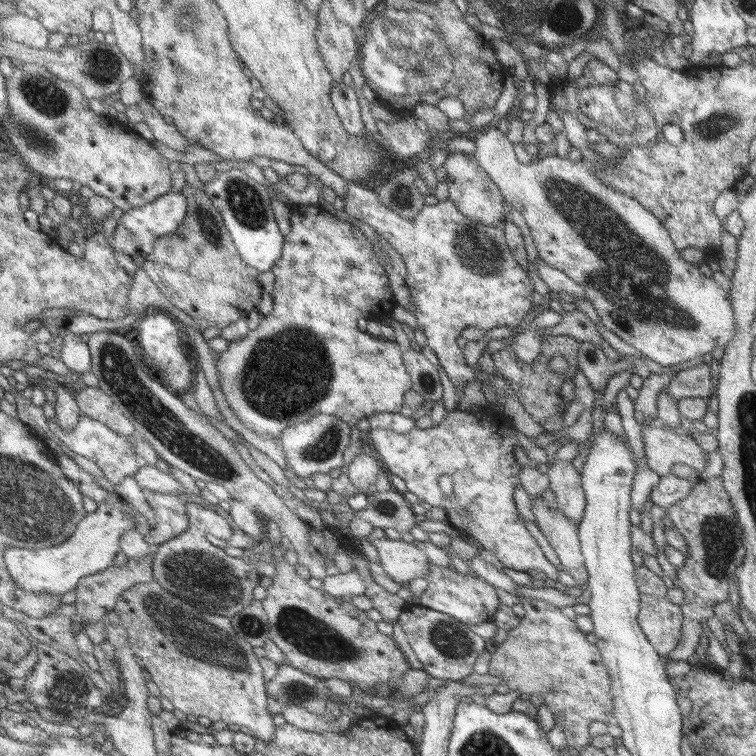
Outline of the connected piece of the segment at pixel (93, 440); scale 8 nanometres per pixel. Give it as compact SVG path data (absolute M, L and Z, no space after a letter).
M82 413L80 421L76 427L66 431L58 417L55 416L49 420L49 430L58 438L61 439L69 449L94 461L102 470L106 479L109 479L115 486L124 484L126 478L135 476L140 471L141 467L138 464L139 455L135 452L133 444L128 441L127 437L120 436L116 431L112 430L107 424L94 420L90 416Z

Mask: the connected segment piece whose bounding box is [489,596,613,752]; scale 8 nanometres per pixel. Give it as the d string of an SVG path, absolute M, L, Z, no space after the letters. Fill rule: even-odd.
M522 596L521 603L525 610L524 618L520 619L518 626L507 631L508 638L502 644L497 644L496 652L492 654L489 674L500 679L509 691L518 690L522 697L542 696L543 704L552 711L555 718L559 718L567 746L579 752L584 746L590 745L589 727L592 722L612 722L612 678L602 663L599 649L587 641L586 634L578 629L574 617L566 617L558 607L537 598Z

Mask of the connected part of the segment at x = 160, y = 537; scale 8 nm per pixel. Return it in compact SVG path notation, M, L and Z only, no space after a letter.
M146 490L151 508L154 509L156 526L146 534L150 544L159 546L184 534L191 527L191 518L188 514L188 503L192 496L159 493Z

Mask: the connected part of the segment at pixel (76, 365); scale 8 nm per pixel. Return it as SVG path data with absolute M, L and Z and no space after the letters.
M67 330L61 352L63 362L73 372L82 374L94 370L89 342L84 342L81 335Z

